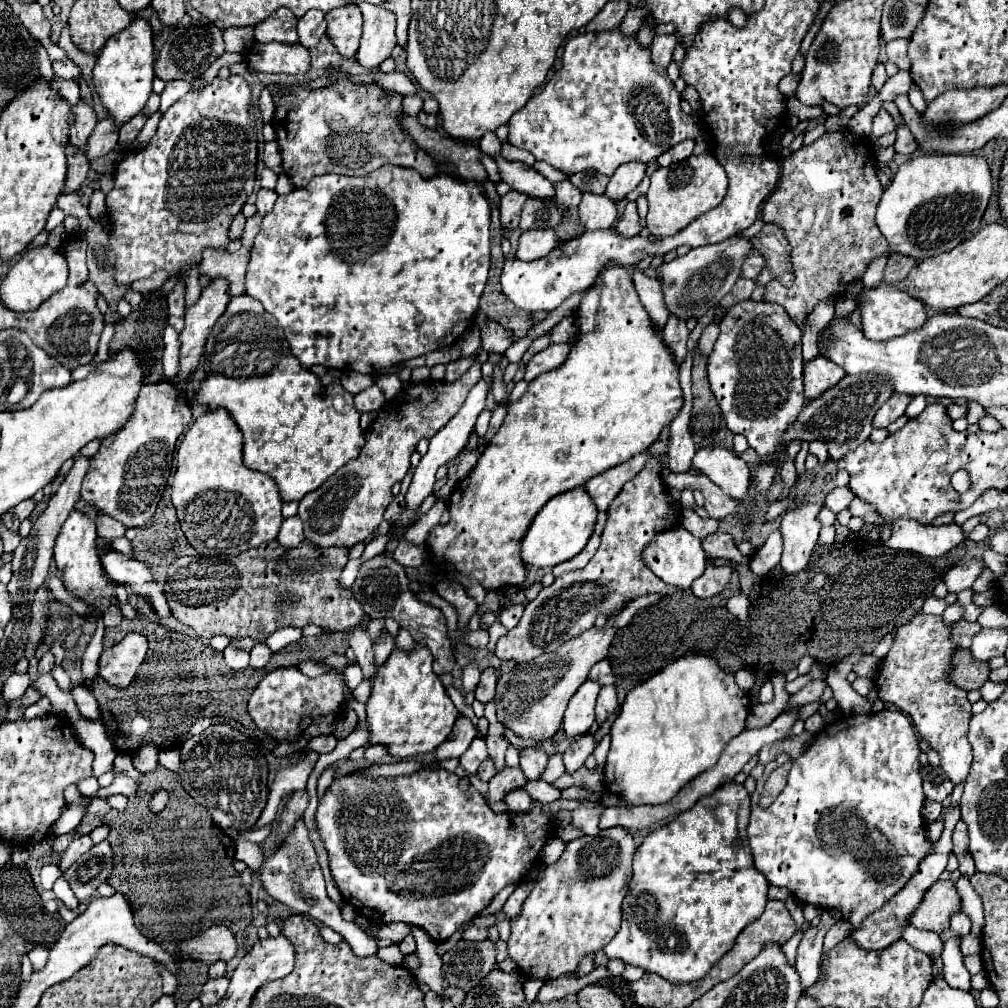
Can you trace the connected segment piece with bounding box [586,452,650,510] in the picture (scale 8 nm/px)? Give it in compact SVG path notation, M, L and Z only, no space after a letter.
M648 452L636 454L630 460L618 464L618 466L612 466L606 472L602 472L586 482L586 490L592 496L592 500L596 502L598 510L608 510L610 502L618 496L618 492L622 490L626 480L634 478L642 470L642 464L646 464L648 458L650 458Z

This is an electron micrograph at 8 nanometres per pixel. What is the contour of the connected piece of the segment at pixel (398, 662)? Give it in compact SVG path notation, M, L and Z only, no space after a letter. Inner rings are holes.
M416 644L408 654L394 648L372 682L372 694L366 702L368 742L386 746L388 754L394 758L406 760L438 748L452 732L458 718L458 710L448 698L440 678L434 674L432 662L434 656L426 646Z

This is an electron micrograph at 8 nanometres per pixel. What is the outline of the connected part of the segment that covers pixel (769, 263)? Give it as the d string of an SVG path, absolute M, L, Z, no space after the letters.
M764 224L764 228L750 242L766 260L762 272L756 278L756 284L760 286L762 282L776 278L784 286L792 286L794 272L790 272L790 264L786 260L786 256L790 256L790 246L786 244L784 232L780 228L774 228L772 224Z

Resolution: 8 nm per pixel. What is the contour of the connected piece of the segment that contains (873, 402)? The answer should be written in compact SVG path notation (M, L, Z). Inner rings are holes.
M872 372L846 374L842 382L838 382L834 388L826 390L822 396L810 400L802 408L802 412L798 414L794 424L782 436L780 452L786 450L792 440L800 440L800 442L822 440L828 446L830 460L834 460L834 462L842 460L842 456L846 456L848 452L858 448L862 442L866 442L866 438L870 436L870 430L872 430L872 418L874 418L876 410L886 400L890 400L892 394L894 394L892 384L880 374L872 374Z

